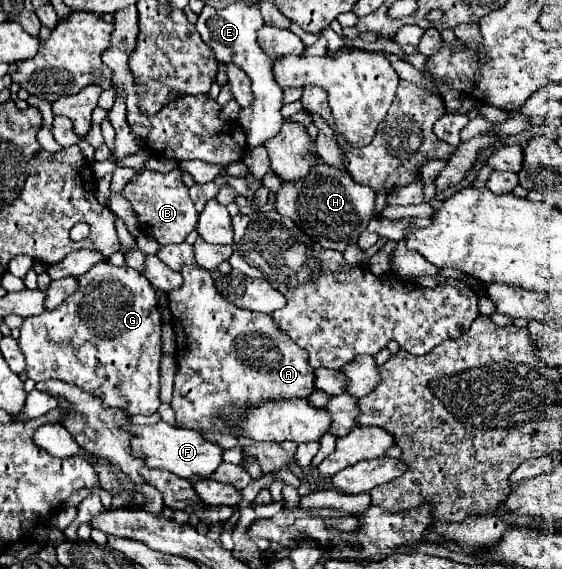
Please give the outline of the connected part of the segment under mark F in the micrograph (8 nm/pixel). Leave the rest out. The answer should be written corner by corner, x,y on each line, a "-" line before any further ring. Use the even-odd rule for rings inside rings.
158,422
152,426
136,426
136,430
130,430
134,436
134,454
140,458
146,458
146,464
150,468
162,468
168,470
180,478
188,480
202,480
210,478
216,468
224,462
222,460
222,448
216,442
206,440
200,432
196,430
182,430
174,428
166,422

